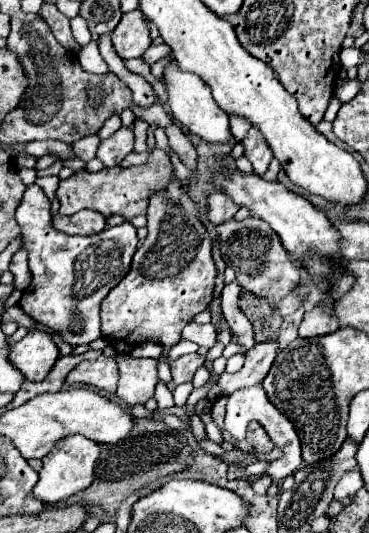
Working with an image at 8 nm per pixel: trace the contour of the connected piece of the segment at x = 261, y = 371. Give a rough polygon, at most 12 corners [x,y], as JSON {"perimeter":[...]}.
{"perimeter":[[259,342],[247,352],[243,368],[223,372],[219,386],[233,390],[261,384],[279,344]]}

